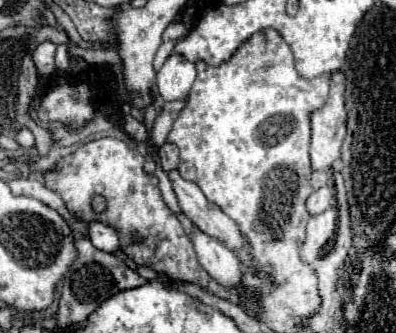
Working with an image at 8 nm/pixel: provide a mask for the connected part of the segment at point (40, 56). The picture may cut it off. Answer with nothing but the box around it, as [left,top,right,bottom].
[32,42,56,76]

